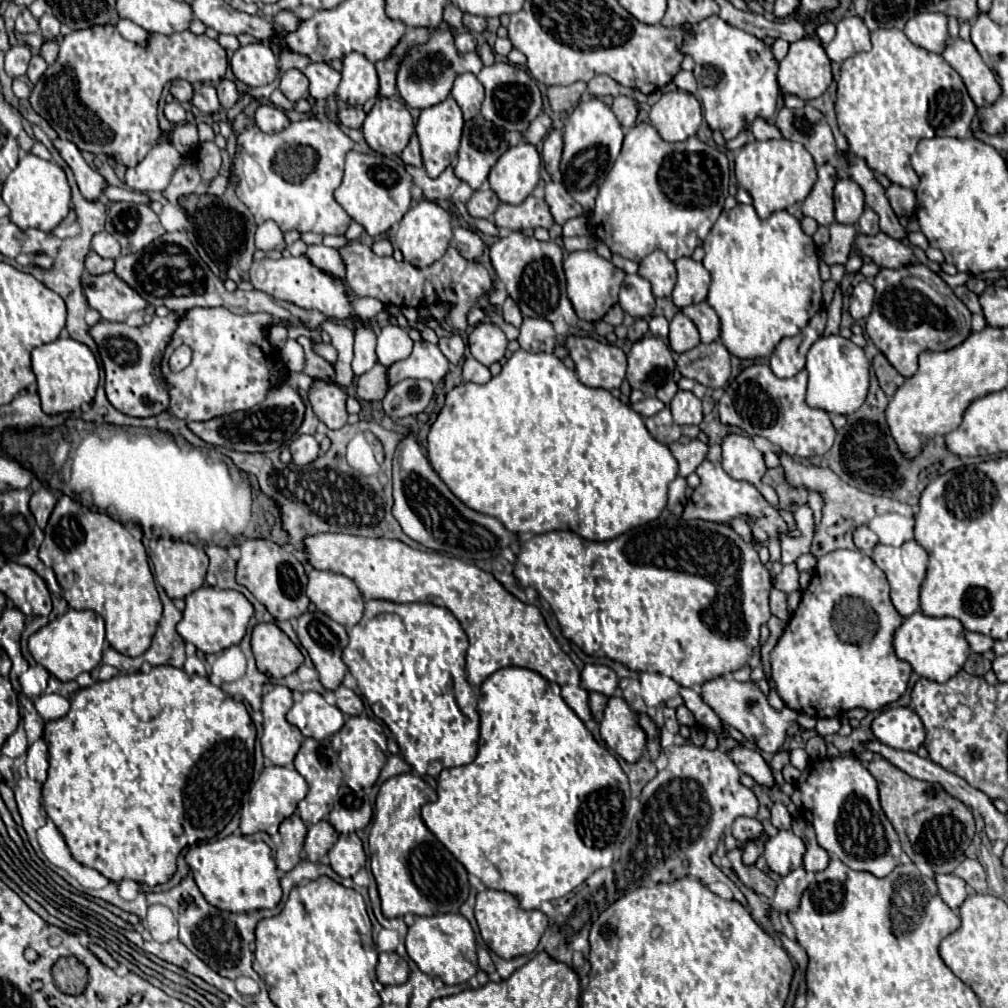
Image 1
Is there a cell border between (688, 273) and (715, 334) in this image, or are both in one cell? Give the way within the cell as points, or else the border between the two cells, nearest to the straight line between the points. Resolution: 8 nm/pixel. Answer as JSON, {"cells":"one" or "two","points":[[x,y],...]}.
{"cells":"two","points":[[680,310],[683,308],[693,307],[693,304],[700,304],[701,302],[706,301]]}

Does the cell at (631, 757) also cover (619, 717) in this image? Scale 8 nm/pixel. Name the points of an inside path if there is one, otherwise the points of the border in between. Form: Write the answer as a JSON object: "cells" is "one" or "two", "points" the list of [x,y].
{"cells":"one","points":[[623,737]]}

